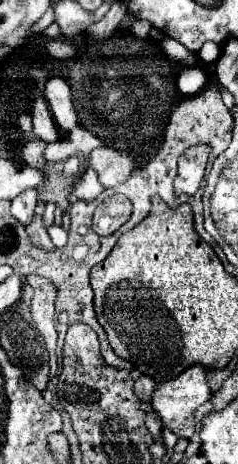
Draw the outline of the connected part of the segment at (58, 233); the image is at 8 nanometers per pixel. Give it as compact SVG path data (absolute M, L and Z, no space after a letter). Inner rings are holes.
M51 225L51 227L47 229L47 233L49 233L51 241L55 243L55 247L63 247L63 245L67 243L67 231L65 231L63 227L59 227L59 225Z

